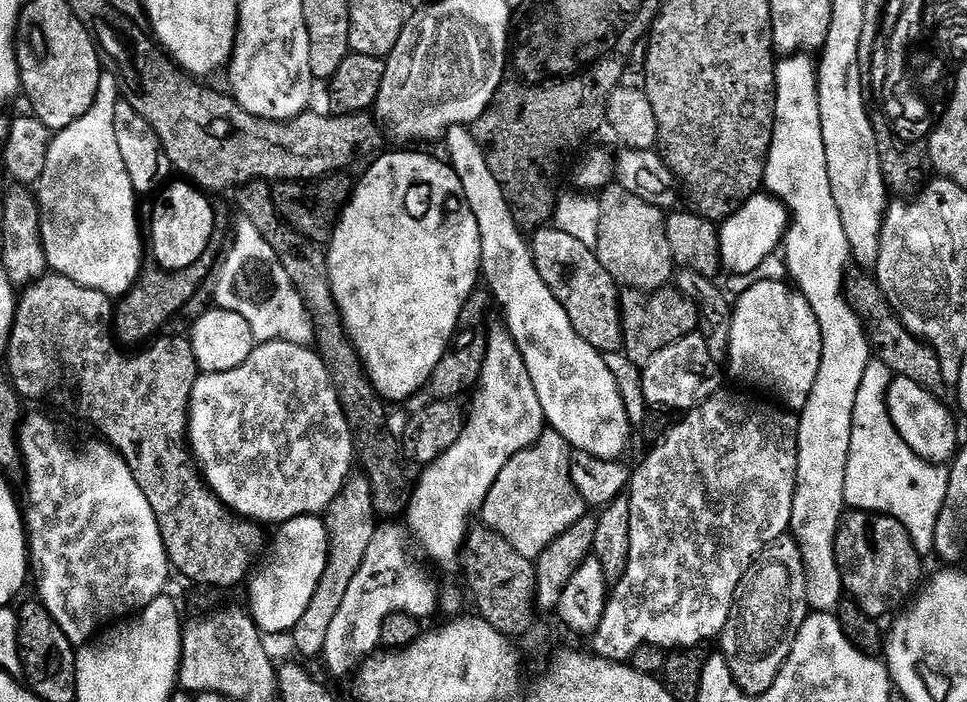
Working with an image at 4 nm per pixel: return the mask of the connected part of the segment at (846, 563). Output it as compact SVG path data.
M860 509L846 512L835 540L835 558L842 576L843 591L858 603L870 619L880 620L888 608L888 597L896 598L900 592L910 592L915 588L922 576L923 559L905 527L887 515L879 519L884 541L872 558L870 520L869 513Z

